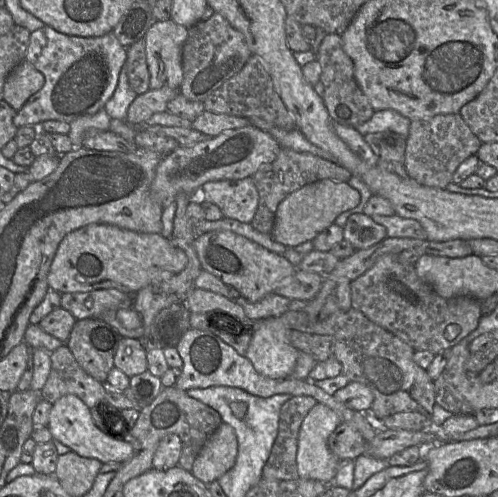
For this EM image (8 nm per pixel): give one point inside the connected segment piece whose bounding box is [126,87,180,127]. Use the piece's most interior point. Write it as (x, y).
(153, 101)

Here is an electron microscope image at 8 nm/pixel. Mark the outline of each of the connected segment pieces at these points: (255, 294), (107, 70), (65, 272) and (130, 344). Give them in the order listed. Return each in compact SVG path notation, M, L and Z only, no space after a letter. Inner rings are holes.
M210 231L197 236L193 243L202 269L236 288L241 296L255 303L292 282L296 272L285 257L269 251L260 244L232 231Z
M45 25L31 32L26 60L43 74L45 82L43 87L16 111L13 118L14 124L17 127L38 126L46 120L70 123L80 117L91 116L104 109L117 87L120 72L127 60L127 48L120 44L112 32L97 37L79 37L60 33Z
M90 224L68 233L59 243L47 282L59 293L117 289L135 295L142 288L167 280L187 265L185 252L161 234L140 233L108 224Z
M122 337L114 356L114 367L128 377L139 375L148 370L146 353L141 339Z

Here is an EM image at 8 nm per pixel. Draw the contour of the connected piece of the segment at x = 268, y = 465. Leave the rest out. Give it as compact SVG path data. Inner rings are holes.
M293 396L279 414L278 434L262 470L262 479L298 480L297 448L301 424L318 403L311 396Z

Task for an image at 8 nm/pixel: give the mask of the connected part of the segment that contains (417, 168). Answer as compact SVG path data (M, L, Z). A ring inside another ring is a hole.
M460 113L438 114L428 119L411 120L407 136L405 159L403 165L409 178L419 184L446 189L458 166L472 155L476 155L482 142L472 132Z

